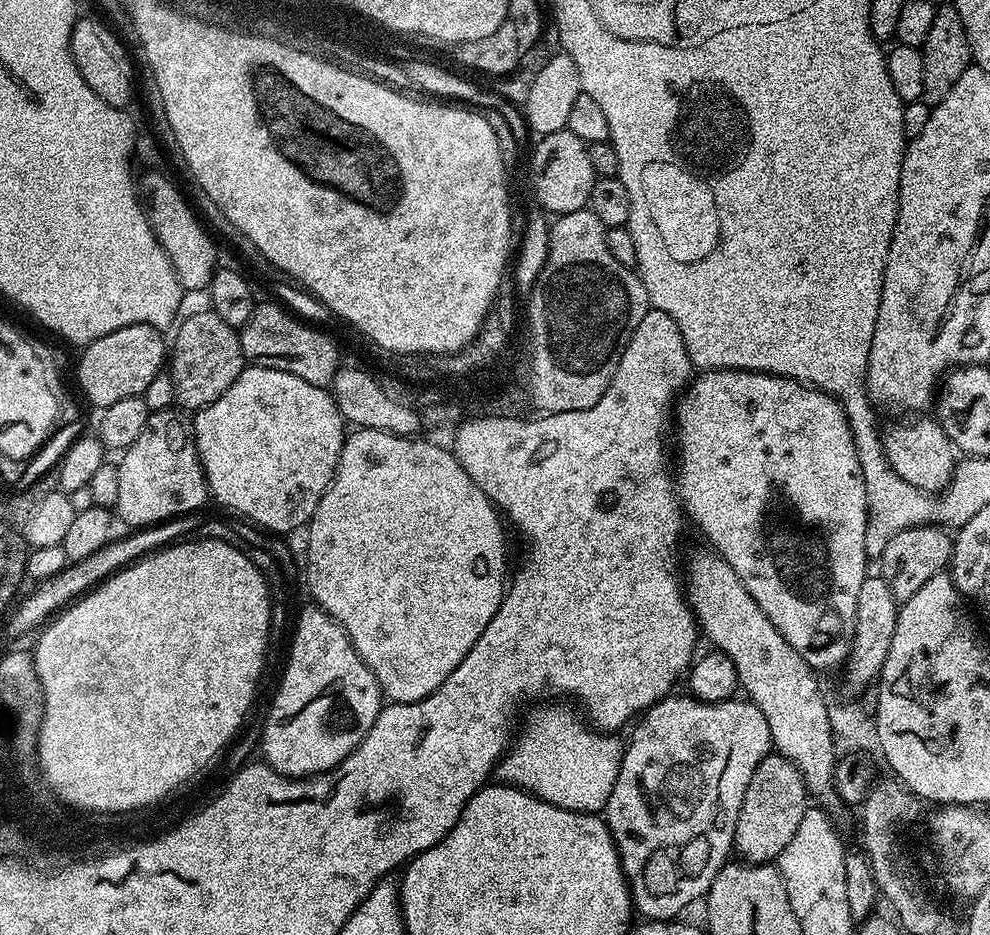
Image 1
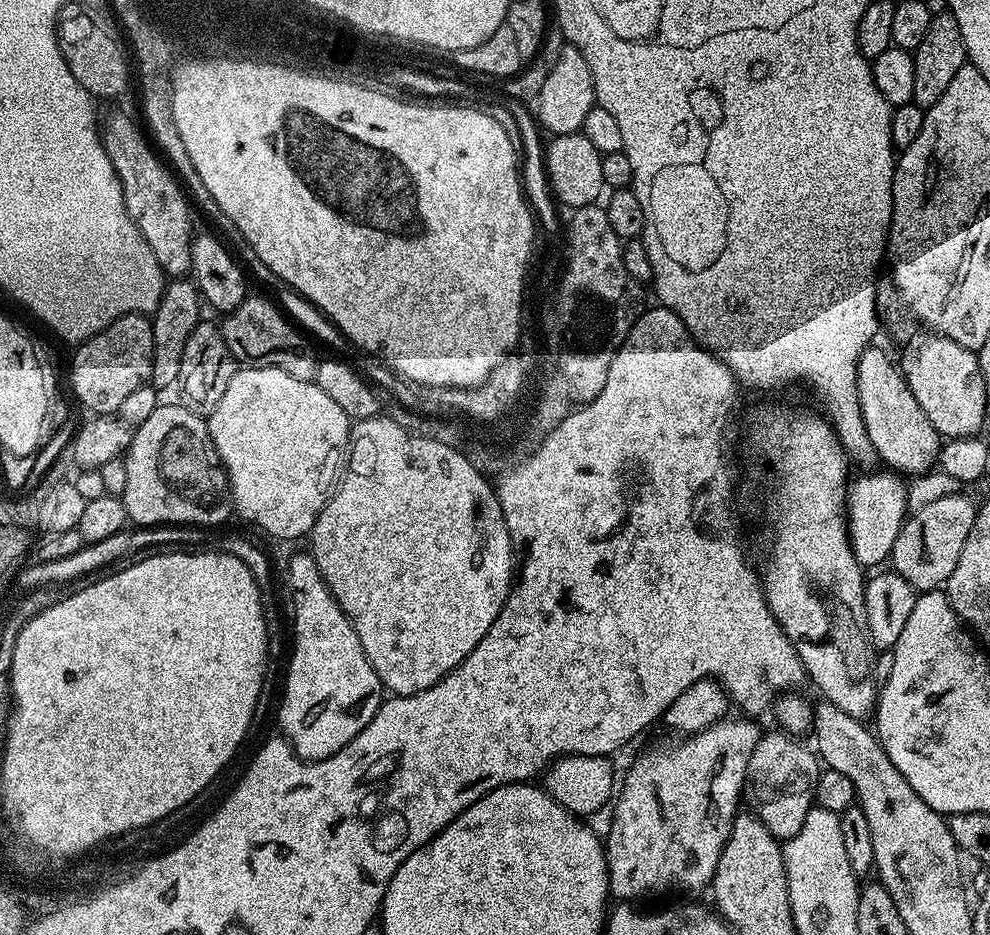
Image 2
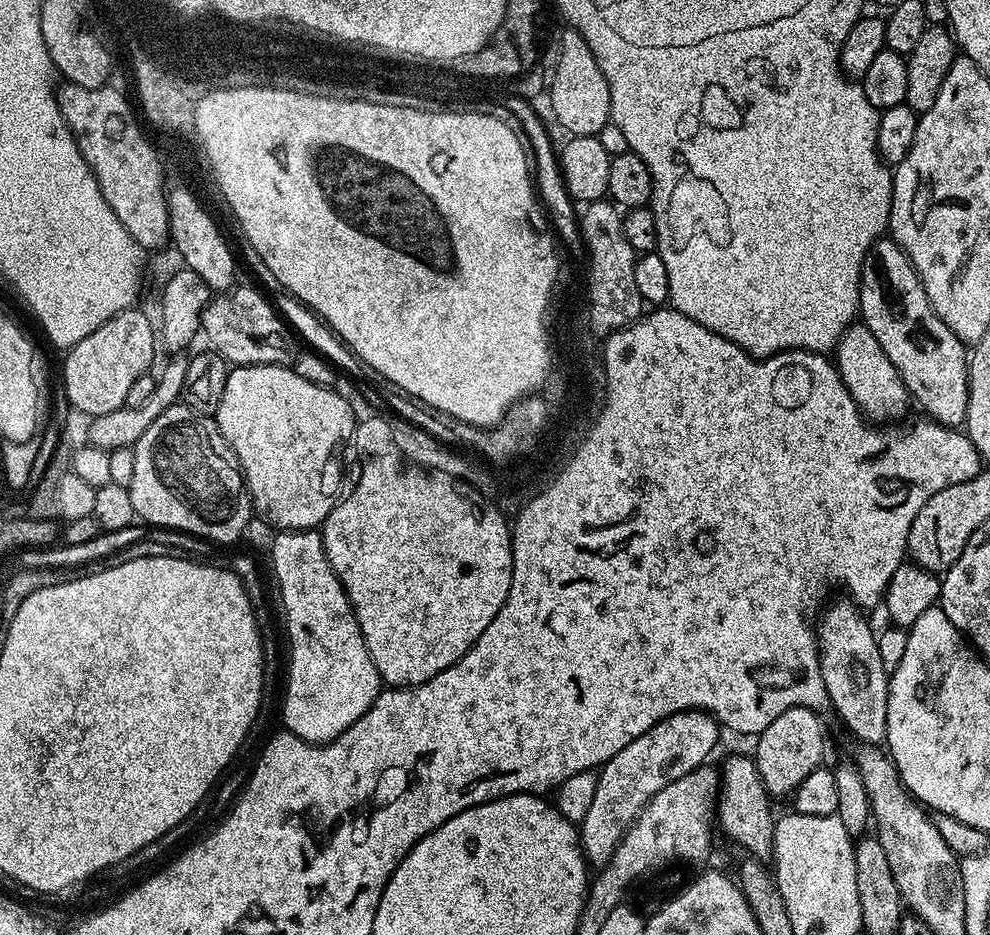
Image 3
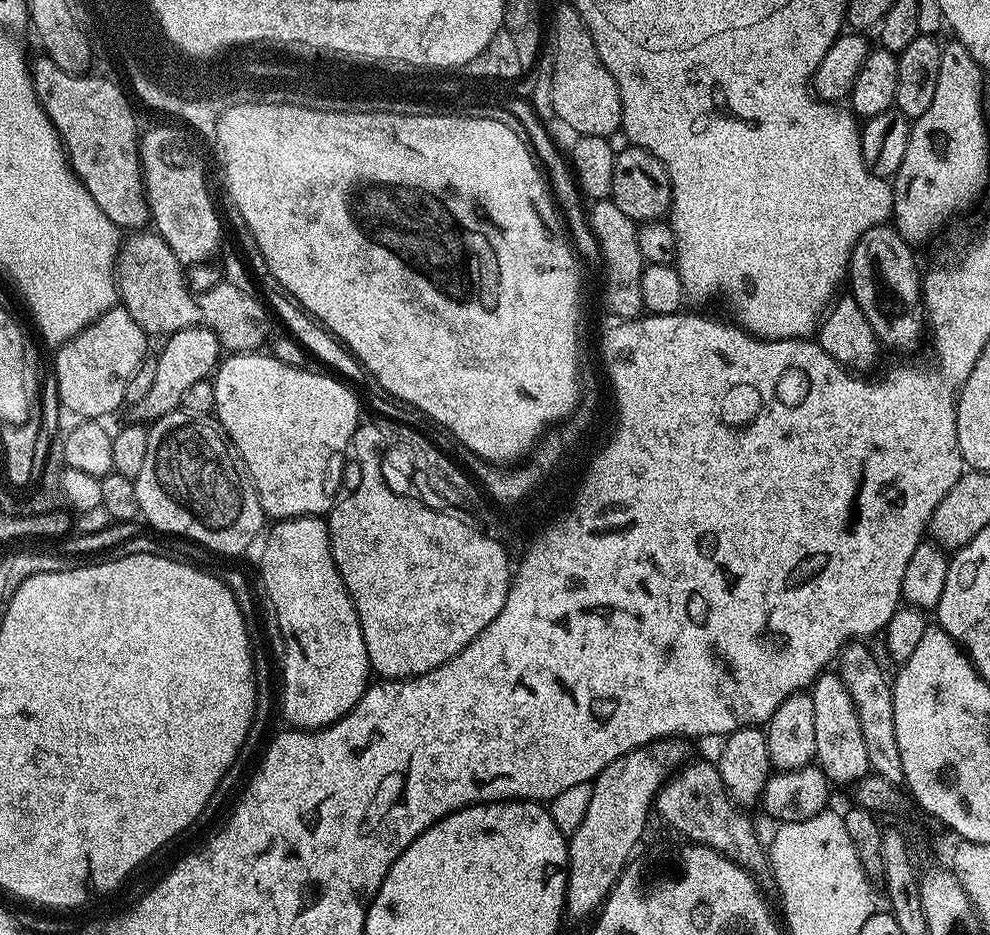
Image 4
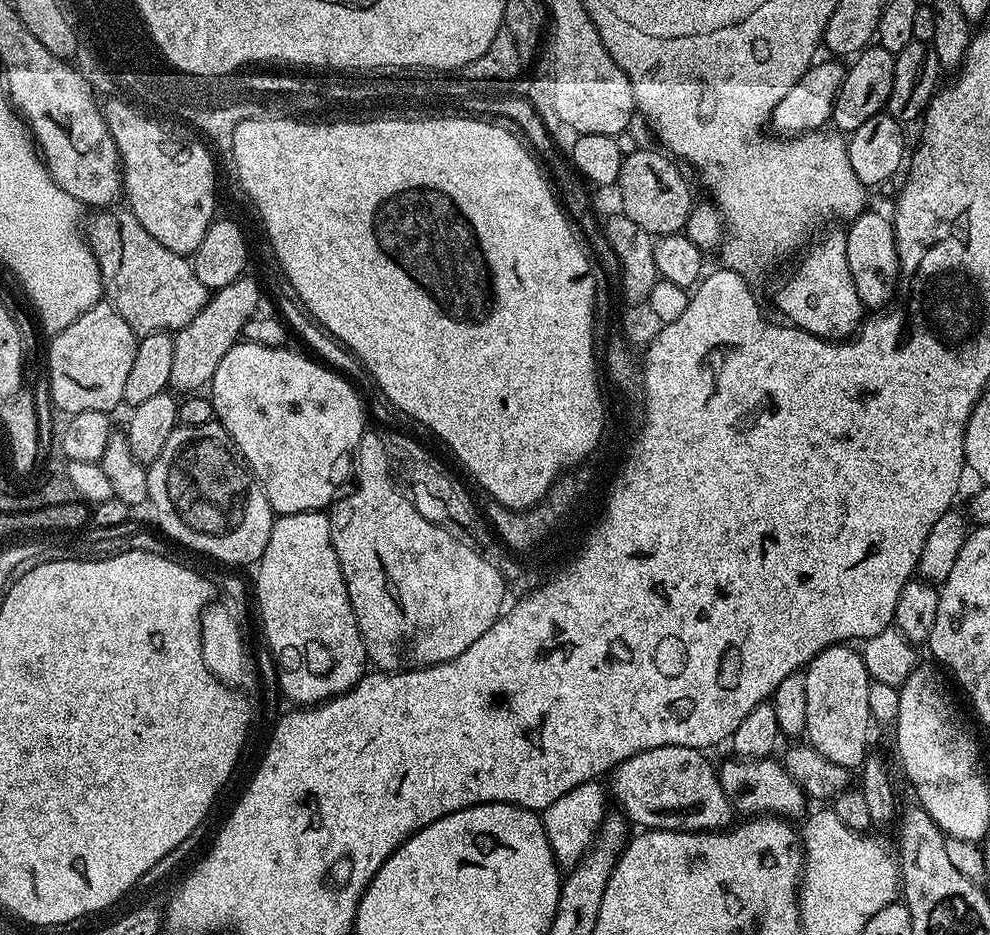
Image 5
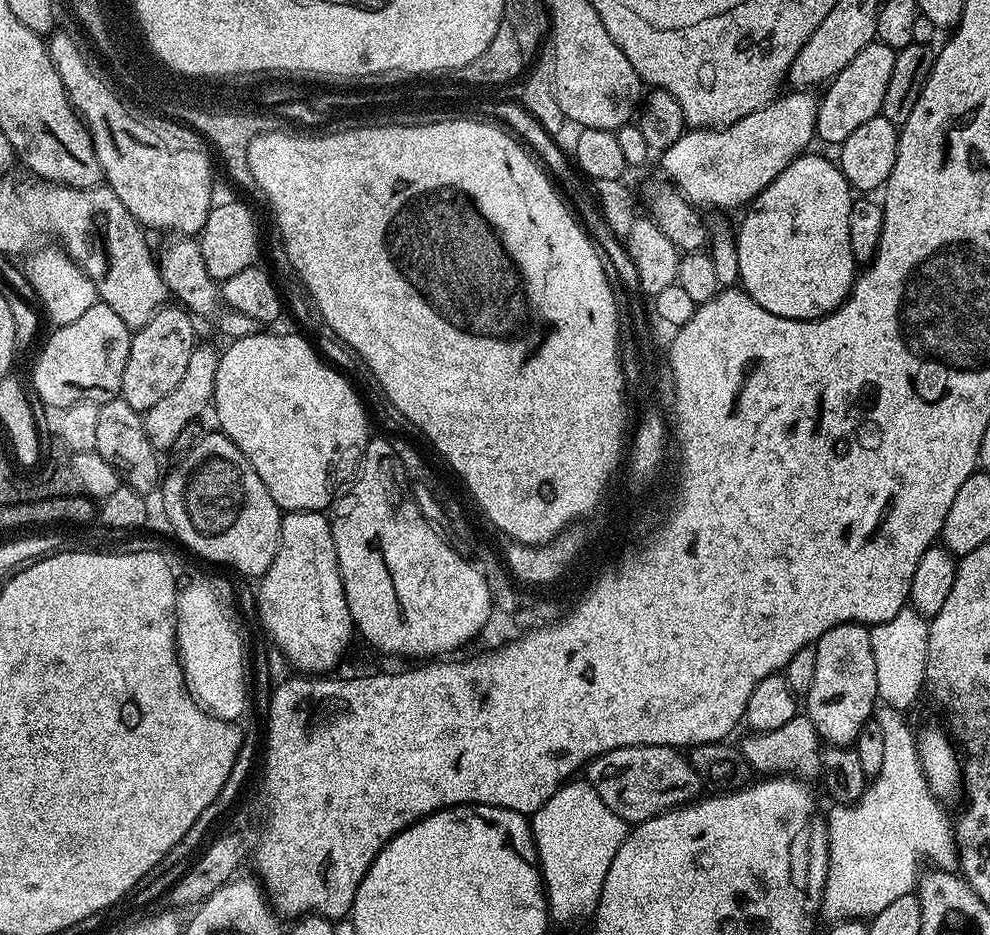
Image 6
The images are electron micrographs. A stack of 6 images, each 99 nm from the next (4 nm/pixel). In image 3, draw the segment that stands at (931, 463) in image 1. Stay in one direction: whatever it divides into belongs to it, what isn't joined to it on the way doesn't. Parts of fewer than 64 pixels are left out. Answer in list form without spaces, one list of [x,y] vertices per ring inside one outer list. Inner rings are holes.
[[[853,322],[840,336],[834,349],[834,363],[846,390],[850,390],[854,402],[869,421],[900,420],[907,414],[910,405],[908,387],[902,382],[898,370],[894,370],[894,362],[886,358],[886,350],[882,350],[878,338],[870,334],[863,322]]]

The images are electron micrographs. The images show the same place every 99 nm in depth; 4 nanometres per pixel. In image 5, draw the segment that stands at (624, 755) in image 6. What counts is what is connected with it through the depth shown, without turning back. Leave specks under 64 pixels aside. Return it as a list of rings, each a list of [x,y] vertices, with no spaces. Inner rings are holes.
[[[675,744],[658,746],[654,750],[639,752],[628,760],[623,760],[610,773],[610,792],[611,795],[612,792],[616,795],[616,800],[620,803],[619,811],[626,814],[633,825],[640,824],[636,826],[644,830],[661,828],[675,832],[719,832],[727,829],[733,823],[734,809],[726,790],[722,788],[717,765],[712,765],[704,756],[707,755],[699,748]]]

